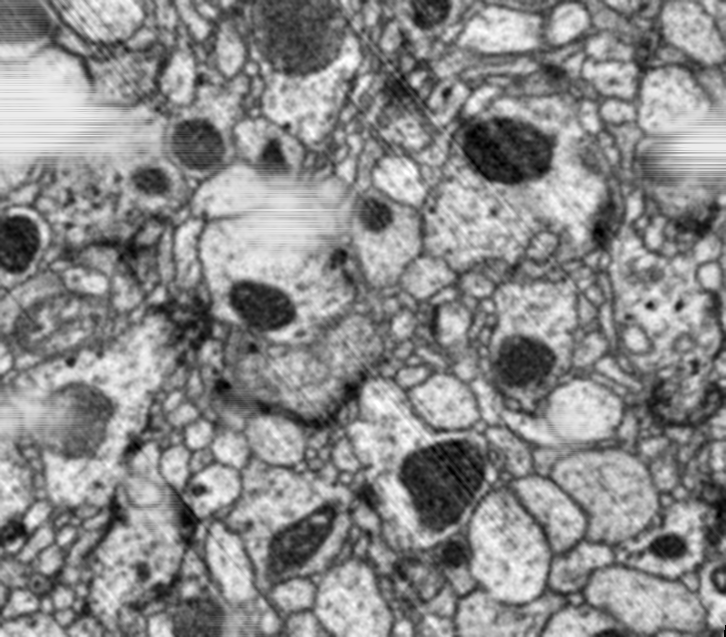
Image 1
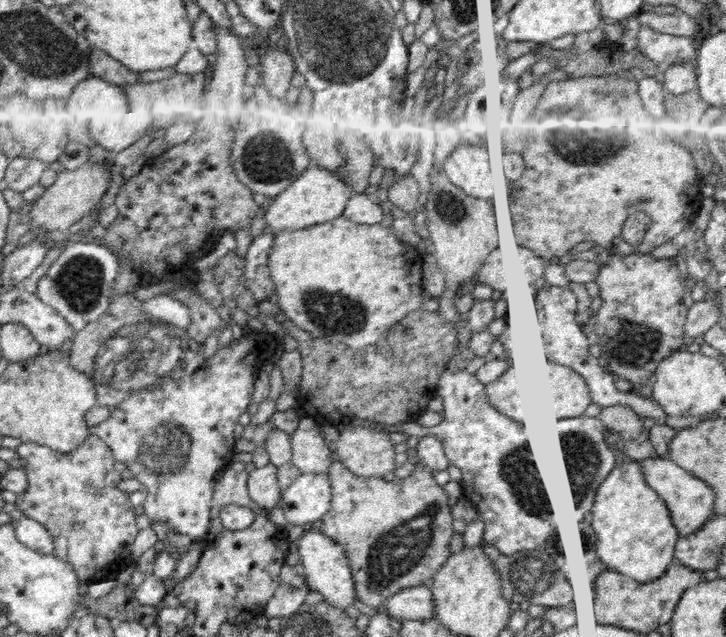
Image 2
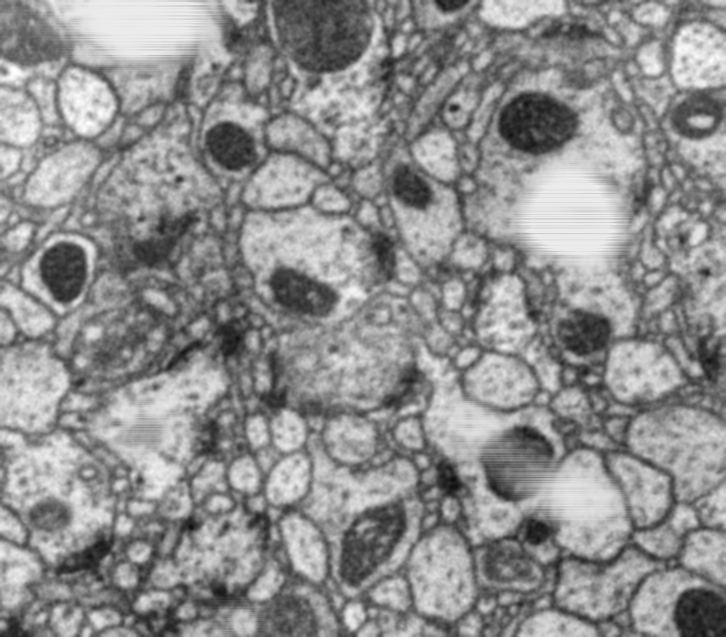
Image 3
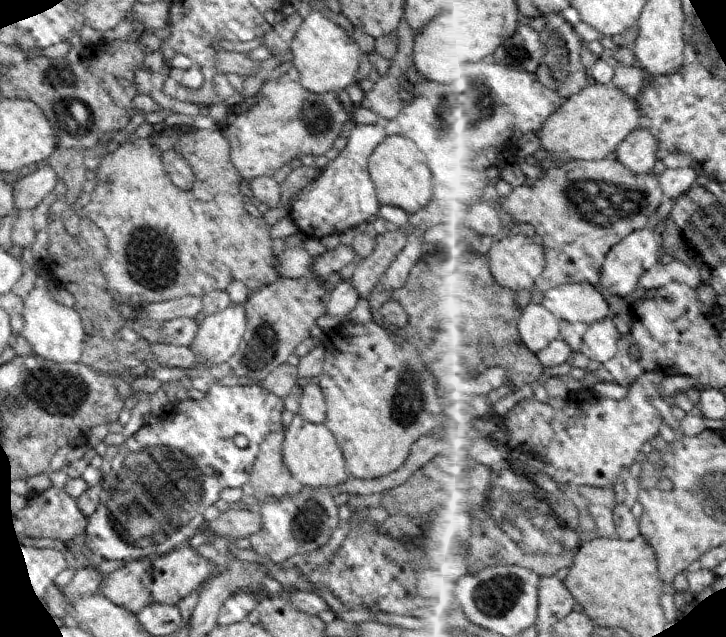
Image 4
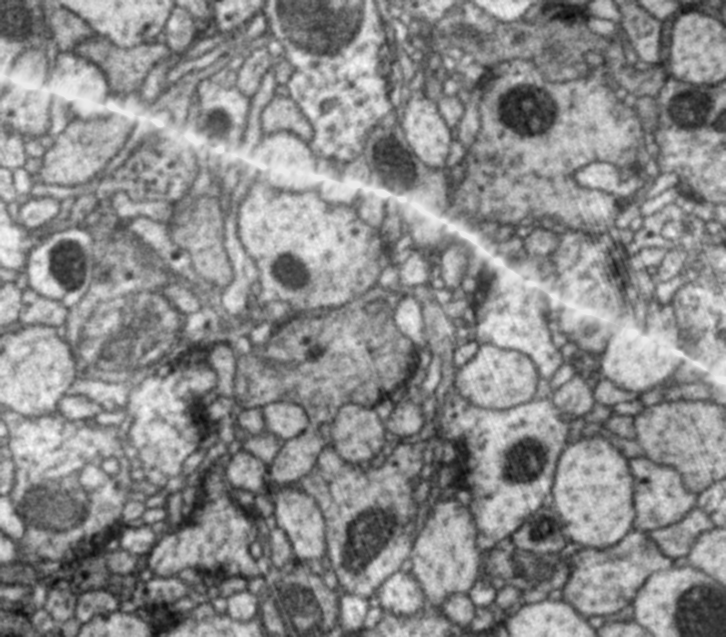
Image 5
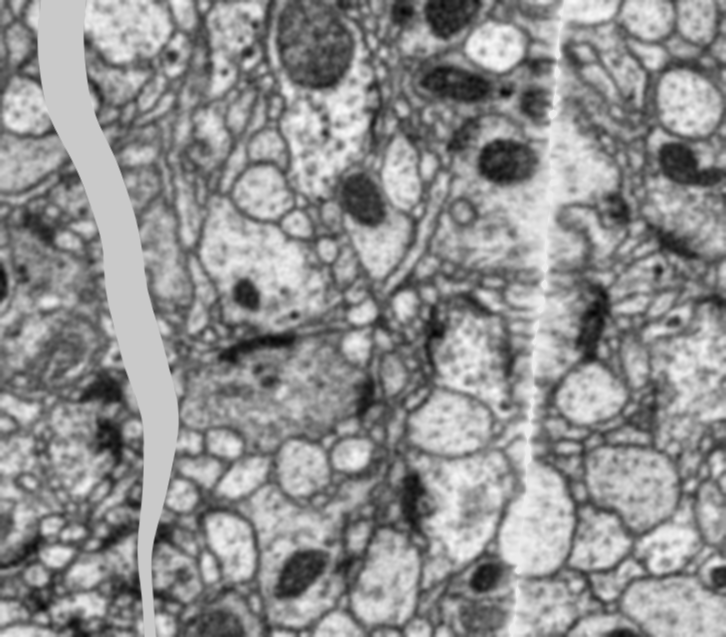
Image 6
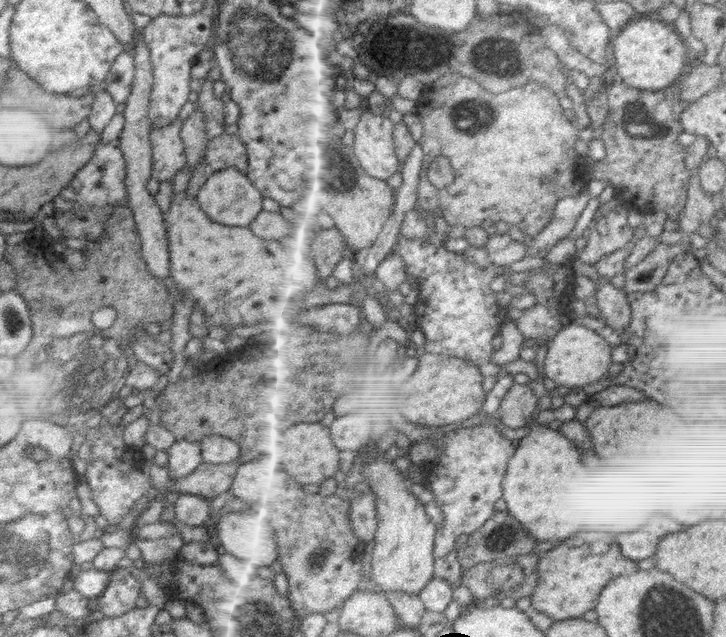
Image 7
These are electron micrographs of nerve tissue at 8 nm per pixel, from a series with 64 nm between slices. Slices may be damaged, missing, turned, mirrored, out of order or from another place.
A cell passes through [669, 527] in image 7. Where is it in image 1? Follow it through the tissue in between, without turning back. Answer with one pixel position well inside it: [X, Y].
[570, 571]

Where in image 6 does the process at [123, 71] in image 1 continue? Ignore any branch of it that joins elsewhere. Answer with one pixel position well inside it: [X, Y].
[118, 86]

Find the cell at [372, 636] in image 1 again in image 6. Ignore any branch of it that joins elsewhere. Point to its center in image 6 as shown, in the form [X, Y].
[387, 595]

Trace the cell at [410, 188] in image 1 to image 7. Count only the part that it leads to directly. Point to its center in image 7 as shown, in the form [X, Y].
[374, 147]

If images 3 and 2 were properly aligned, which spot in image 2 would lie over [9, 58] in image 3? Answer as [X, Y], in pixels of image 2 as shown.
[21, 70]

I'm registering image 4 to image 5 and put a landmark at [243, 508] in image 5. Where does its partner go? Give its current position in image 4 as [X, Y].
[637, 327]

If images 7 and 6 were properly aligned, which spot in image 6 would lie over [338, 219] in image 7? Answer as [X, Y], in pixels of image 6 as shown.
[355, 243]

